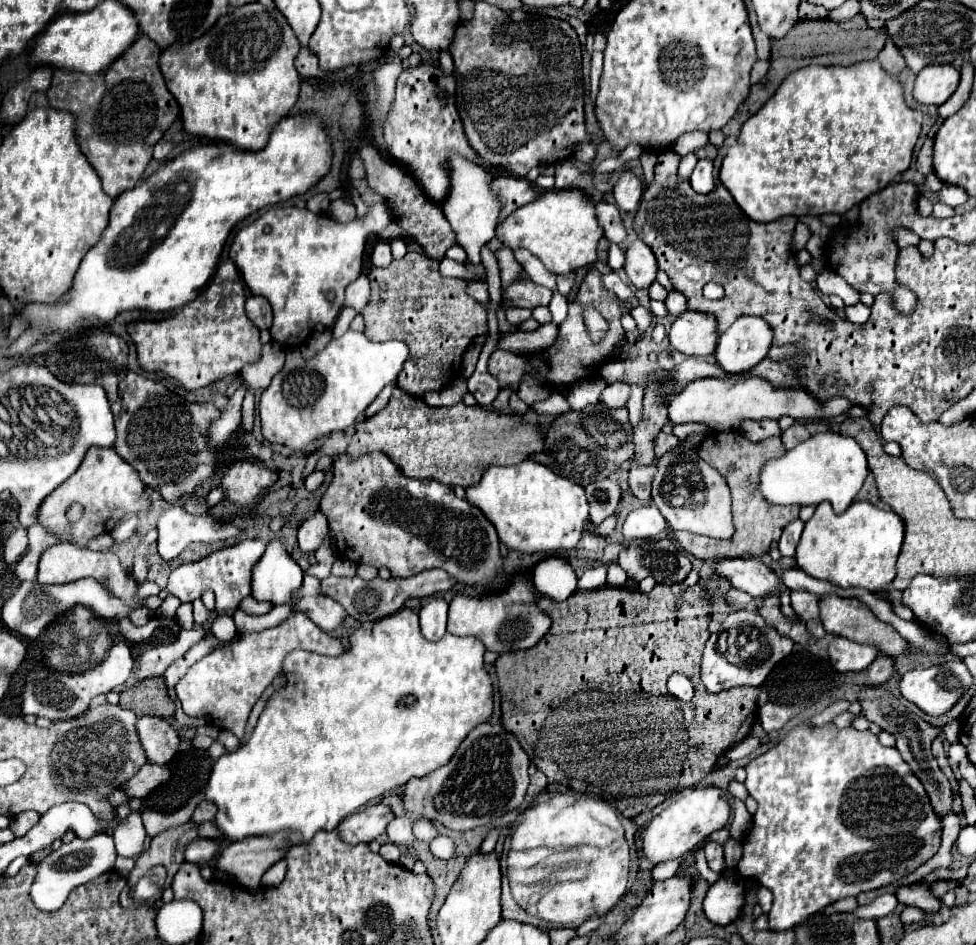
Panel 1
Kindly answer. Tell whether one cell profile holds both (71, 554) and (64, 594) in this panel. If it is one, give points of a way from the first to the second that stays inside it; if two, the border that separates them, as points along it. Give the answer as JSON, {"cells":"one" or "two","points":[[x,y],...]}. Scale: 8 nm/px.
{"cells":"two","points":[[51,584],[67,584],[84,578],[93,578],[97,581],[102,582]]}

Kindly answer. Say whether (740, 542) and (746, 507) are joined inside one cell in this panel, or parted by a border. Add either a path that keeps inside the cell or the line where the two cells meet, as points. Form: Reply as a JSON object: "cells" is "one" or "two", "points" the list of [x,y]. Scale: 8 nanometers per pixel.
{"cells":"one","points":[[749,523]]}

